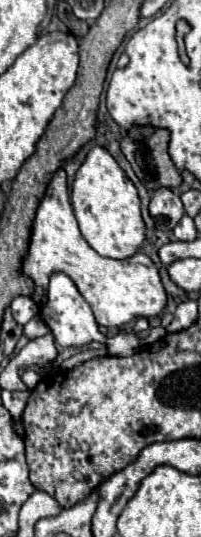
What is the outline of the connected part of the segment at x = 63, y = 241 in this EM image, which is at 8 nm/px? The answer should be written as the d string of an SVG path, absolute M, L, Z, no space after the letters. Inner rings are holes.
M57 170L45 198L37 208L37 216L33 222L33 234L29 252L23 260L23 272L35 282L35 304L43 302L43 294L47 294L47 278L53 272L65 272L71 276L81 296L91 306L97 324L105 328L119 328L133 318L155 318L167 306L167 292L161 284L159 270L149 256L137 252L125 260L113 260L99 256L87 242L81 238L71 202L67 192L65 170Z

